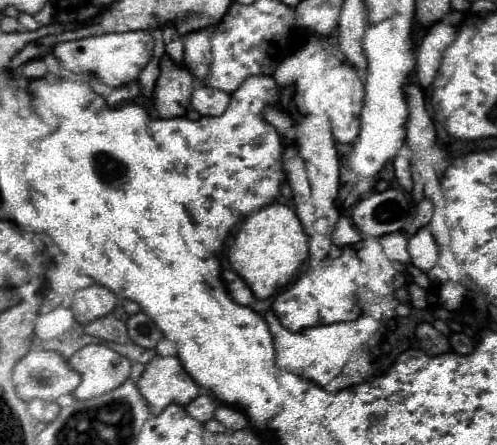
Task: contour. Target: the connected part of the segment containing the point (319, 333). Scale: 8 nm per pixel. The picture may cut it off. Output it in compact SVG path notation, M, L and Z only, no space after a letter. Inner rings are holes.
M269 310L265 314L265 320L269 324L269 330L273 334L273 346L277 350L277 366L287 372L295 372L297 376L311 380L319 386L325 386L329 380L341 374L343 366L347 364L351 352L355 352L359 346L363 346L369 336L373 334L375 320L371 316L361 316L353 322L339 322L339 324L329 324L329 326L313 326L305 332L291 332L285 330L279 322L279 318ZM275 338L275 345L274 345Z

